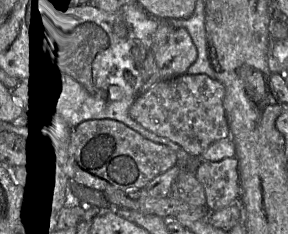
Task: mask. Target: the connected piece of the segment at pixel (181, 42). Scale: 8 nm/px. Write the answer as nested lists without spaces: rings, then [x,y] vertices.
[[[160,20],[151,50],[155,53],[160,80],[187,73],[197,58],[197,48],[188,30],[174,28],[166,20]]]

